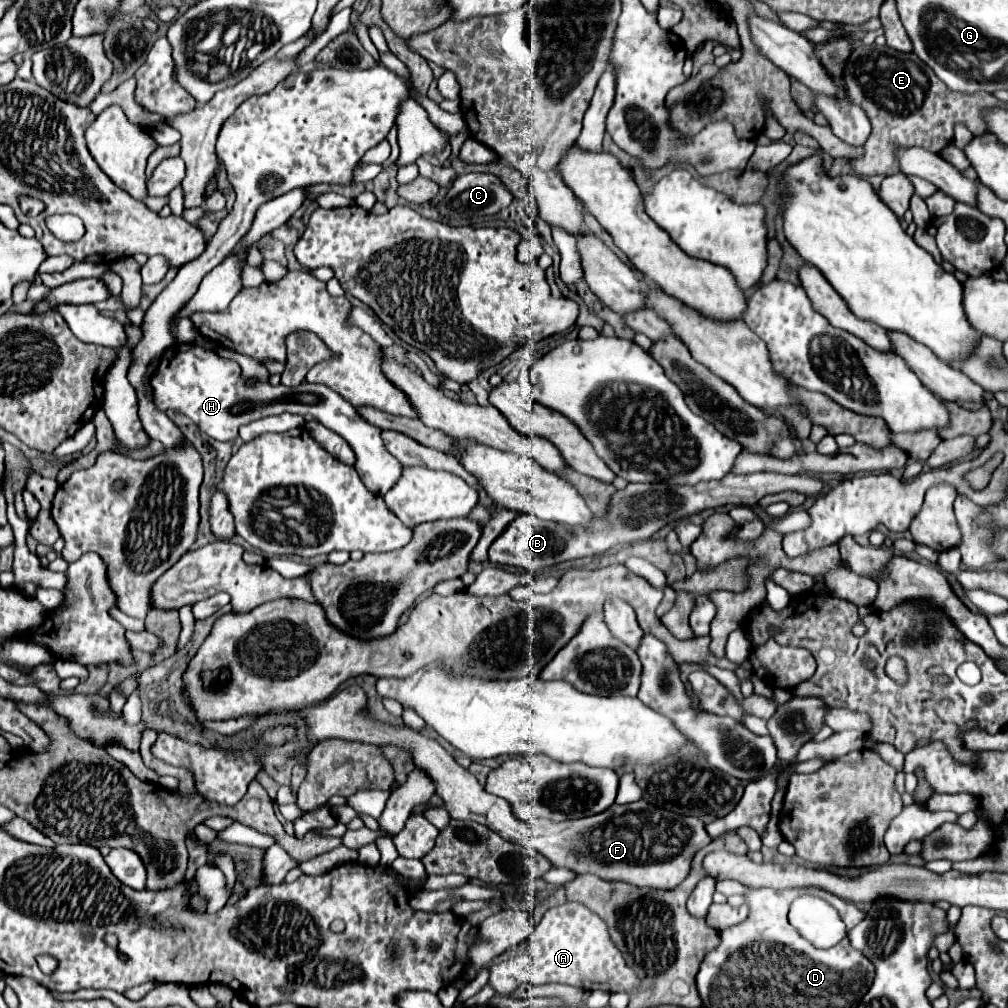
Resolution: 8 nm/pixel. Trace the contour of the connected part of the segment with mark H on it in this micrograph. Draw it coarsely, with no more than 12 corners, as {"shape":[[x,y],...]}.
{"shape":[[194,344],[168,348],[154,404],[220,442],[272,414],[310,414],[384,496],[402,464],[382,430],[324,384],[256,380]]}

